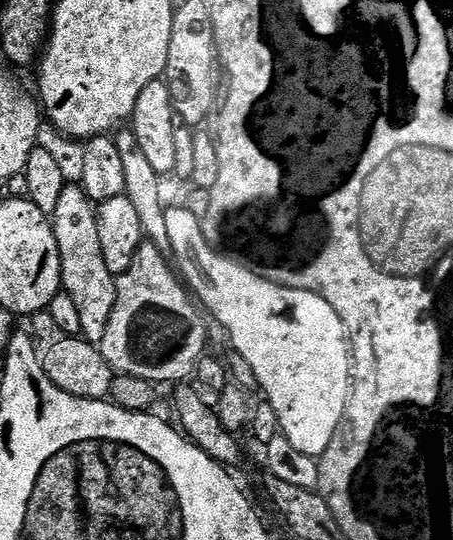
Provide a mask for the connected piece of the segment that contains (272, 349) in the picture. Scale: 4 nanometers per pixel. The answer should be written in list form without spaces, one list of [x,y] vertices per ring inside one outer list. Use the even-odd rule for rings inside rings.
[[[170,205],[165,208],[166,229],[178,273],[185,279],[194,297],[200,303],[203,301],[208,312],[223,325],[232,348],[247,361],[252,376],[263,389],[262,397],[277,416],[281,433],[298,452],[317,460],[325,452],[325,448],[329,448],[337,428],[342,424],[343,413],[347,411],[347,397],[351,394],[353,354],[349,349],[348,327],[321,295],[273,284],[210,246],[203,235],[201,218],[186,206],[179,206]]]

